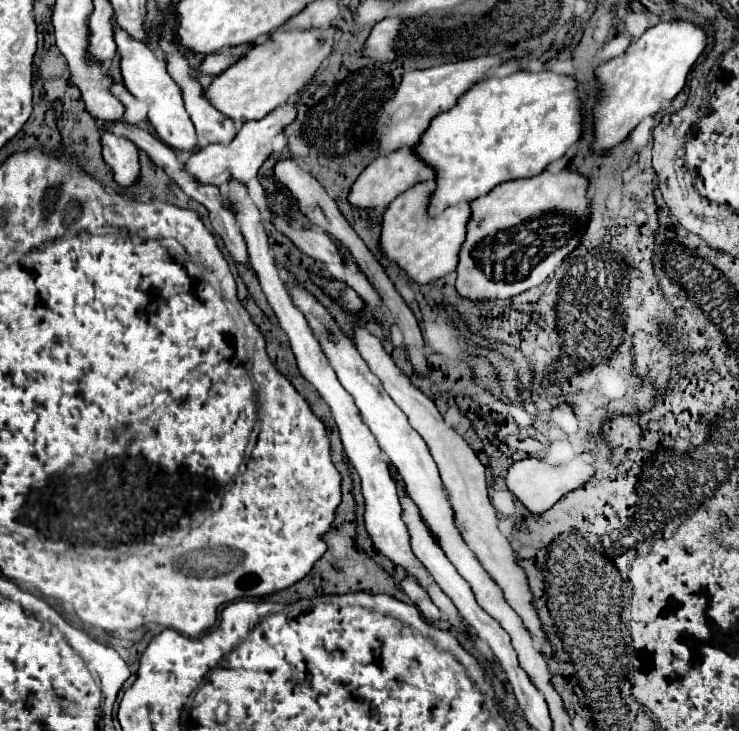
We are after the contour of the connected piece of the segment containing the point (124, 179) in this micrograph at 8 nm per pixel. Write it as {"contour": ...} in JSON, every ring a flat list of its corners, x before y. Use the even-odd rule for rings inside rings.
{"contour":[[101,130,101,144,103,144,103,160,113,172,113,180,121,188,131,188,141,174,139,160,137,160,137,146,127,138,113,136]]}

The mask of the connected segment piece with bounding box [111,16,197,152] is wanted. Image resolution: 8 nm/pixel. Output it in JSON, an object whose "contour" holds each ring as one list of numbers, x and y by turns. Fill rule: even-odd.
{"contour":[[115,16,111,18,113,24,113,34,115,34,115,44,117,44,117,52,121,56,121,74,125,80,127,90,139,98,145,100,147,108,149,108,149,122,153,124,159,140,163,140,167,146,171,146,173,150,181,150,181,152,193,152,197,148,197,138,195,138,195,128,189,120,189,114,183,106,183,94,179,90,179,86,175,84,175,80,169,76,165,62,159,60,143,42,135,40,131,34,127,34,115,20]]}

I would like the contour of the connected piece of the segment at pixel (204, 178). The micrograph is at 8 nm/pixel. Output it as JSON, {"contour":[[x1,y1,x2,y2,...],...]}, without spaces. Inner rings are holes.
{"contour":[[289,100,287,104,283,104,283,108,277,108,275,112,267,114,265,118,243,124,241,132,233,138,231,144,227,144,227,146,217,146,217,144,215,146,205,146,199,152,187,156,183,170,187,170,187,174,193,176,199,184,223,186,233,178,233,180,247,186,249,180,253,180,257,176,257,170,261,168,261,164,269,158,273,138,279,132,283,132,283,128,293,120,295,120,295,104,293,104,293,100]]}

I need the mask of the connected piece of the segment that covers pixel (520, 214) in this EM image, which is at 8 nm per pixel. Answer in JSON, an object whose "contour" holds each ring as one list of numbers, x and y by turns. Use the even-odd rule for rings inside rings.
{"contour":[[563,168,559,174,549,174,547,170,539,176,525,180,511,180,495,186,487,196,471,202,471,218,467,222,467,236,459,250,457,282,455,288,463,298,469,300,493,300,493,298,513,298,533,286,539,286,549,278,559,262,575,250,581,240,579,226,585,222,585,210,589,206,587,180,577,172]]}

